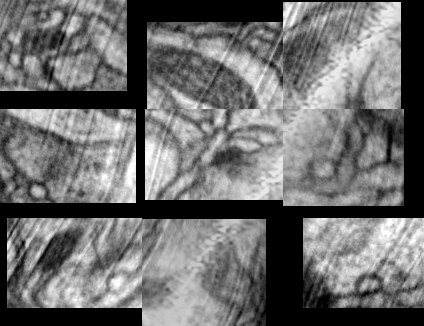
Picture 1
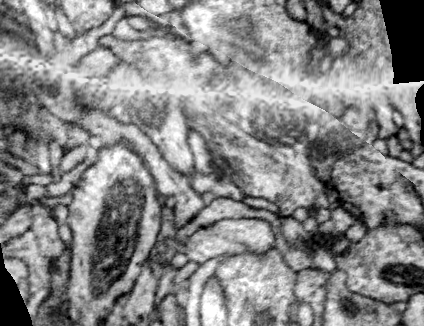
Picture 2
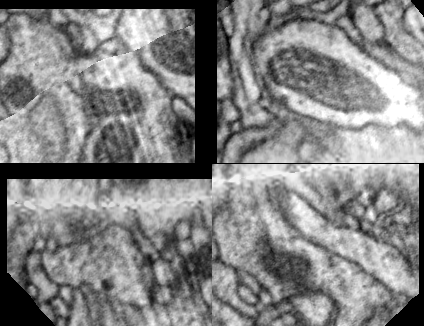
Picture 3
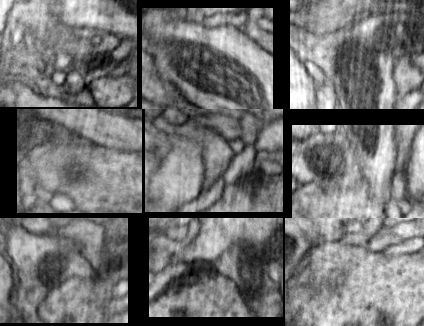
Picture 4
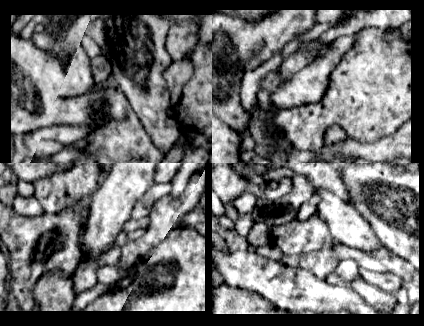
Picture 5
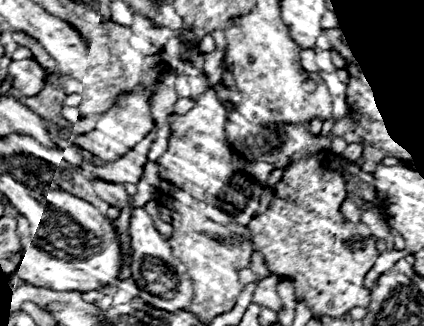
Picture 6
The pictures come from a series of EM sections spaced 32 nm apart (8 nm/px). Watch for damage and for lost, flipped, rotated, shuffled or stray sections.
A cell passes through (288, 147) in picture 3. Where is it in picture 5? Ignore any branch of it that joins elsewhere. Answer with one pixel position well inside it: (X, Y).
(112, 206)

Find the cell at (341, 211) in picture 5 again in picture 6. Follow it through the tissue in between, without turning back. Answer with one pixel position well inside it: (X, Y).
(6, 115)

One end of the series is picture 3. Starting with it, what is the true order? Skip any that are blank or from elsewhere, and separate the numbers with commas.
3, 2, 6, 4, 1, 5

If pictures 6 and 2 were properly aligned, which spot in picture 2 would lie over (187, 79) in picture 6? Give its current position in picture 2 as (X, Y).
(318, 228)

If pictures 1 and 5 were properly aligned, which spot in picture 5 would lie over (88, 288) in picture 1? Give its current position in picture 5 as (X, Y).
(78, 280)

